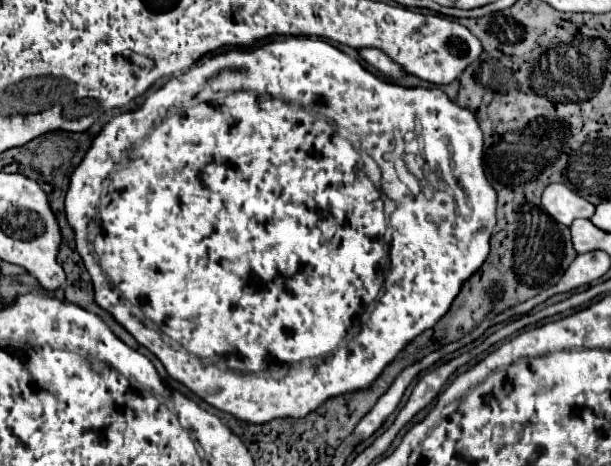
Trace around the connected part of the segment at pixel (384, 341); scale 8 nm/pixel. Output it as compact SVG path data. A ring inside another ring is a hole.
M290 37L290 39L276 39L276 41L270 41L270 43L264 43L264 45L262 45L262 47L256 47L256 48L250 48L250 49L240 49L240 50L232 50L232 51L228 51L228 52L222 52L222 53L221 53L221 54L214 54L214 55L212 55L212 56L211 56L211 57L209 57L209 58L208 58L208 59L206 59L206 60L205 60L205 61L204 61L204 62L201 62L201 63L200 63L200 64L197 64L197 65L196 65L196 66L194 66L194 67L192 67L192 68L191 68L191 70L190 70L190 71L187 71L187 72L184 72L184 73L183 73L183 74L182 74L182 75L180 75L180 76L178 76L178 77L176 77L176 78L175 78L175 77L174 77L174 78L172 78L172 79L171 79L171 80L169 80L169 81L168 81L168 82L167 82L167 83L166 83L166 84L165 84L165 85L164 85L164 86L163 86L163 78L164 78L164 77L161 77L161 78L160 78L160 79L158 79L158 80L157 80L157 81L156 81L156 83L155 83L155 84L154 84L154 85L153 85L153 86L151 86L151 88L150 88L150 89L149 89L149 90L148 90L148 91L147 91L147 92L146 92L146 93L145 93L145 94L143 94L143 95L142 95L142 96L141 96L141 97L140 97L140 98L142 98L142 99L143 99L143 100L142 100L142 101L141 101L141 104L140 104L140 105L139 105L139 106L138 106L138 108L137 108L137 109L136 109L136 110L134 110L134 111L130 111L130 112L128 112L128 111L127 111L127 112L124 112L124 113L120 113L120 115L114 115L114 117L112 117L112 119L110 119L110 121L106 121L106 123L102 123L102 129L100 129L100 133L98 133L98 135L96 135L96 137L94 137L94 139L92 139L92 143L90 143L90 147L88 147L88 151L86 151L86 155L84 155L84 159L82 159L82 161L80 161L80 165L78 165L78 167L76 167L76 169L74 169L74 171L72 171L72 175L70 175L70 185L68 185L68 191L66 191L66 199L64 199L64 211L66 211L66 219L68 219L68 225L70 225L70 227L72 227L72 229L74 229L74 239L76 239L76 249L78 249L78 253L80 253L80 257L82 257L82 259L84 259L84 265L86 265L86 269L88 269L88 273L90 273L90 275L92 275L92 283L94 283L94 301L96 301L96 303L98 303L98 305L100 305L100 307L102 307L102 309L106 309L106 311L108 311L108 313L112 313L112 315L114 315L114 319L116 319L116 321L118 321L118 323L120 323L120 325L122 325L122 327L124 327L124 329L126 329L126 331L128 331L128 333L130 333L130 335L132 335L132 337L134 337L134 339L136 339L136 341L138 341L138 343L140 343L140 345L144 345L144 347L146 347L146 349L148 349L148 351L152 351L152 353L154 353L154 355L156 355L156 357L158 357L158 359L160 359L160 361L162 361L162 365L164 365L164 367L166 367L166 371L168 371L168 375L170 375L170 377L172 377L172 379L176 379L176 381L180 381L180 383L182 383L182 385L186 385L186 387L188 387L188 389L190 389L190 391L192 391L192 393L194 393L194 395L198 395L198 397L200 397L200 399L202 399L202 401L206 401L206 403L208 403L208 405L212 405L212 407L216 407L216 409L218 409L218 411L224 411L224 413L230 413L230 415L232 415L232 417L236 417L236 419L238 419L238 421L246 421L246 423L252 423L252 425L264 425L264 423L270 423L270 421L272 421L272 419L282 419L282 417L290 417L290 419L302 419L302 417L306 417L306 415L308 415L308 413L312 413L312 411L314 411L314 409L318 409L318 407L320 407L320 405L322 405L322 403L324 403L324 401L328 401L328 399L332 399L332 397L338 397L338 395L348 395L348 393L354 393L354 391L360 391L360 389L368 389L368 387L370 387L370 385L372 385L372 383L374 383L374 381L376 381L376 379L378 379L378 375L380 375L380 373L382 373L382 371L384 371L384 367L386 367L386 365L388 365L388 363L390 363L390 361L394 361L394 357L396 357L396 355L398 355L398 353L400 353L400 351L402 351L402 349L404 349L404 347L406 347L406 345L408 345L408 343L410 343L410 341L412 341L412 339L414 339L414 337L418 337L418 335L420 335L420 333L422 333L422 331L426 331L426 329L432 329L432 325L436 325L436 321L438 321L438 319L440 319L440 317L444 317L444 315L446 315L446 311L448 311L448 309L450 309L450 305L452 305L452 301L454 301L454 297L456 297L456 295L458 295L458 293L460 293L460 289L462 289L462 283L464 283L464 281L466 281L466 279L468 279L468 277L472 277L472 275L474 275L474 273L476 273L476 271L478 271L478 269L480 269L480 265L482 265L482 263L484 263L484 261L486 261L486 259L488 259L488 253L490 253L490 237L492 237L492 229L494 229L494 225L496 225L496 191L494 191L494 189L492 189L492 185L490 185L490 183L488 183L488 179L486 179L486 175L484 175L484 165L482 165L482 147L484 147L484 139L482 139L482 131L480 131L480 127L478 127L478 121L476 121L476 117L474 117L474 115L472 115L472 113L470 113L470 111L468 111L468 109L464 109L464 107L458 107L458 105L456 105L456 103L452 103L452 101L450 101L450 99L448 99L448 95L446 95L446 93L444 93L444 91L442 91L442 89L424 89L424 87L402 87L402 85L396 85L396 83L388 83L388 81L384 81L384 79L380 79L380 77L376 77L376 75L372 75L372 73L370 73L370 71L366 71L366 69L364 69L364 67L362 67L362 65L360 65L360 63L358 63L358 61L356 61L356 59L354 59L354 57L350 57L350 55L348 55L348 53L344 53L344 51L340 51L340 49L338 49L338 48L336 48L336 47L335 47L335 46L334 46L334 45L332 45L332 44L330 44L330 43L326 43L326 41L322 41L322 39L312 39L312 37ZM415 117L418 117L418 121L420 121L420 125L422 125L422 130L421 130L421 133L422 133L422 140L423 140L423 143L424 143L424 148L423 148L423 149L424 149L424 151L423 151L423 156L424 156L424 160L426 160L426 161L427 161L427 160L428 160L428 161L429 161L429 159L430 159L430 157L432 157L432 159L433 159L433 160L435 160L435 162L436 162L436 163L437 163L437 173L438 173L438 175L439 175L439 176L440 176L440 177L441 177L441 178L442 178L442 182L441 182L441 185L440 185L440 187L439 187L439 188L438 188L438 189L436 189L436 190L433 190L433 192L434 192L434 197L433 197L433 199L432 199L432 200L429 200L429 201L426 201L426 197L425 197L425 195L424 195L424 193L423 193L423 191L421 191L421 192L420 192L420 193L419 193L419 194L418 194L418 195L417 195L417 196L415 196L415 197L414 197L414 195L413 195L413 194L412 194L412 193L411 193L411 192L410 192L410 190L409 190L409 188L408 188L408 187L407 187L407 185L406 185L406 184L405 184L405 183L404 183L404 182L403 182L403 181L402 181L402 180L401 180L401 179L400 179L400 178L399 178L399 176L398 176L398 175L396 175L396 169L395 169L395 168L394 168L394 165L393 165L393 163L394 163L394 160L395 160L395 157L396 157L396 156L397 156L397 157L398 157L398 155L399 155L399 154L398 154L398 153L401 153L401 149L403 149L403 147L404 147L404 144L405 144L405 142L404 142L404 140L407 140L407 139L408 139L408 138L410 138L410 139L408 139L408 140L411 140L411 137L412 137L412 138L413 138L413 137L415 137L415 124L414 124L414 123L415 123ZM378 165L380 165L380 169L382 169L382 191L384 191L384 195L388 195L388 197L390 197L390 199L394 199L394 201L396 201L396 203L398 203L398 209L396 209L396 211L394 211L394 213L392 213L392 215L390 215L390 225L392 225L392 229L394 229L394 235L392 235L392 243L390 243L390 244L389 244L389 248L388 248L388 252L389 252L389 265L388 265L388 268L387 268L387 271L386 271L386 273L385 273L385 275L382 275L382 271L384 271L384 265L386 265L386 261L388 261L388 253L386 253L386 241L384 241L384 233L386 233L386 215L384 215L384 201L382 201L382 199L380 199L380 191L378 191L378 189L376 189L376 187L374 187L374 185L375 185L375 184L377 184L377 183L378 183L378 184L380 184L380 186L381 186L381 180L380 180L380 178L381 178L381 175L380 175L380 173L379 173L379 172L380 172L380 169L379 169L379 168L378 168ZM96 217L98 217L98 219L100 219L100 231L98 231L98 233L96 233L96 237L94 237L94 241L92 241L92 251L94 251L94 253L92 253L92 251L90 251L90 245L88 245L88 239L86 239L86 229L88 229L88 225L90 225L90 221L94 221L94 219L96 219ZM384 277L386 277L386 291L384 291L384 295L382 295L382 297L380 297L380 299L378 299L378 301L376 301L376 297L378 297L378 293L380 293L380 289L382 289L382 283L384 283ZM374 301L376 301L376 307L374 307L374 309L376 309L376 311L378 311L378 317L370 317L370 319L366 319L366 321L364 321L364 323L362 323L362 327L360 327L360 331L358 331L358 333L356 333L356 335L352 335L352 337L346 337L346 335L348 335L348 331L350 331L350 329L352 329L352 327L354 327L354 323L356 323L356 321L358 321L358 319L360 319L360 315L362 315L362 311L364 311L364 309L366 309L366 307L368 307L368 305L372 305L372 303L374 303ZM144 321L148 321L148 323L152 323L152 325L154 325L154 329L156 329L156 331L154 331L154 333L144 333ZM172 341L174 341L174 343L178 343L178 345L180 345L180 347L182 347L182 349L184 349L184 351L180 351L180 349L172 349ZM318 359L322 359L322 361L320 361L320 363L318 363L318 365L316 365L316 367L306 367L306 365L302 365L302 363L304 363L304 361L318 361ZM216 363L224 363L224 365L226 365L226 367L224 367L224 369L220 369L220 367L216 367ZM270 365L290 365L290 369L288 369L288 373L286 373L286 375L284 375L284 377L282 377L282 379L280 379L280 381L276 381L276 379L272 379L272 377L268 377L268 375L264 375L264 373L262 373L262 371L266 371L266 369L268 369L268 367L270 367Z

